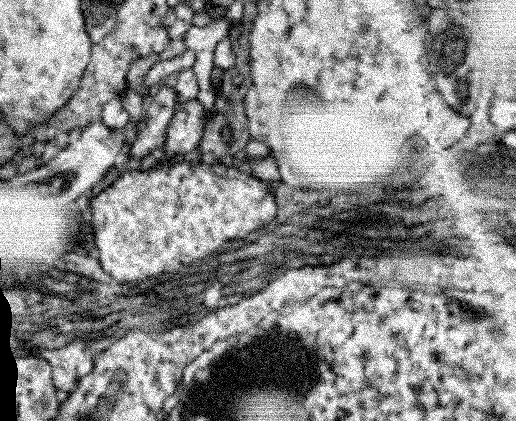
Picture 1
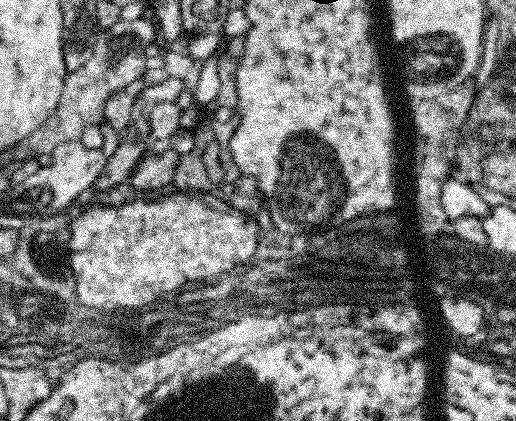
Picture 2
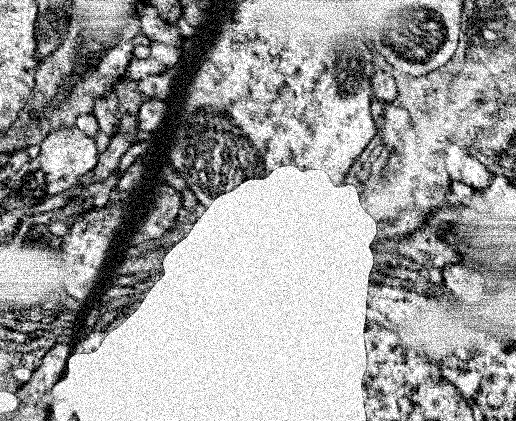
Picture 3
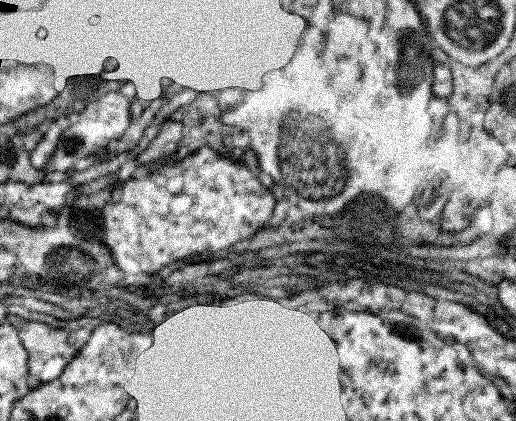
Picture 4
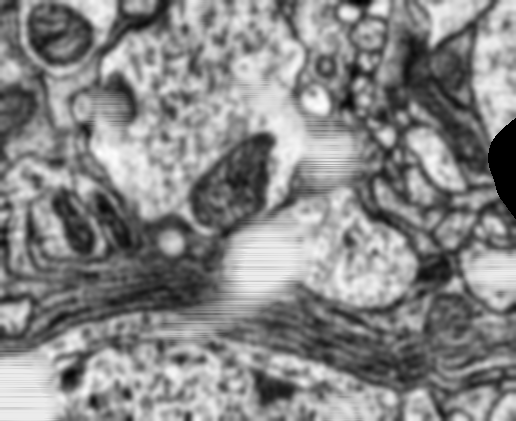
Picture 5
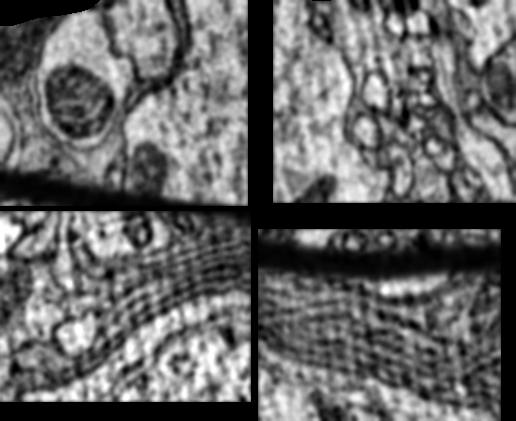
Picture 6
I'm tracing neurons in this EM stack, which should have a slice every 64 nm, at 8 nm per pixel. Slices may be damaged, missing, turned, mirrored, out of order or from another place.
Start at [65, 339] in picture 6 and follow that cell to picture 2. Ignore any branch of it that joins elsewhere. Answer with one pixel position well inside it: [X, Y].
[464, 318]

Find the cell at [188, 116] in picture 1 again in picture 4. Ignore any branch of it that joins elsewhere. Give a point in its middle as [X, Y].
[165, 145]

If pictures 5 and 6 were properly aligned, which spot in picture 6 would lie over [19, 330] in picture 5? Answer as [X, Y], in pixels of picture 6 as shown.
[82, 340]

